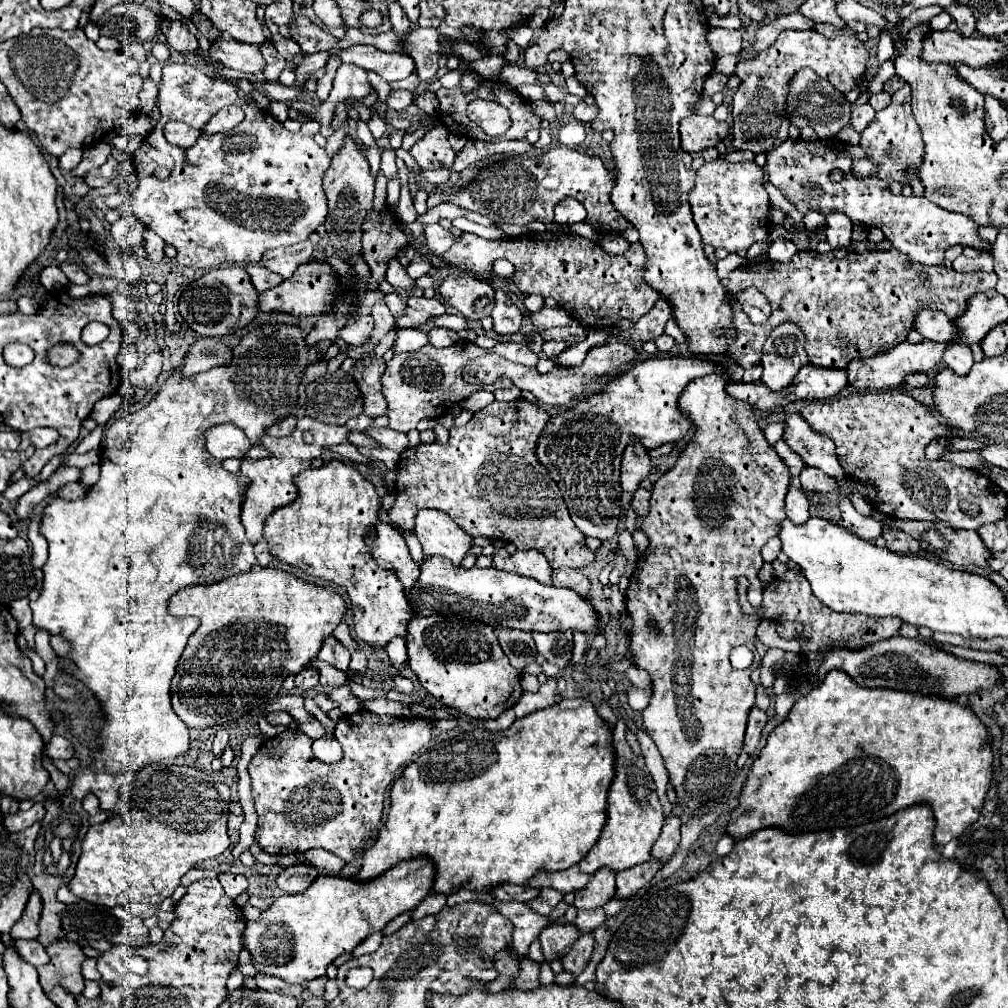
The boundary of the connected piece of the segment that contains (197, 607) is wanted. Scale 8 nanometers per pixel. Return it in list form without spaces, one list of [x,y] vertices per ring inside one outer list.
[[[254,568],[218,584],[182,588],[170,598],[168,612],[200,620],[180,660],[196,656],[192,672],[204,676],[174,676],[172,708],[188,728],[204,730],[232,724],[242,716],[264,716],[266,706],[278,698],[284,678],[298,674],[318,656],[320,644],[342,622],[346,602],[336,590],[306,584],[290,572]]]

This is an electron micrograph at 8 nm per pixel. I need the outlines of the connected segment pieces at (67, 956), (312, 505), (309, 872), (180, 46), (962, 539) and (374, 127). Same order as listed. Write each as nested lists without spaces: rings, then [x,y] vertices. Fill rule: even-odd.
[[[56,942],[46,948],[50,954],[48,966],[38,968],[40,974],[40,986],[44,992],[50,992],[56,984],[64,986],[66,992],[72,992],[78,996],[84,990],[84,980],[80,974],[80,966],[86,960],[80,946],[70,942]]]
[[[338,460],[302,472],[296,486],[298,498],[266,520],[264,538],[270,544],[272,558],[346,588],[358,640],[384,650],[392,638],[406,638],[414,612],[406,602],[402,584],[392,570],[382,570],[370,558],[364,542],[364,534],[376,522],[380,510],[376,488],[358,470]]]
[[[298,864],[288,870],[282,870],[276,876],[276,886],[286,894],[298,894],[304,892],[314,880],[318,878],[318,870],[308,864]]]
[[[172,20],[166,40],[168,40],[168,46],[178,52],[192,54],[198,50],[198,38],[196,34],[190,32],[190,26],[184,20]]]
[[[890,520],[898,530],[910,534],[920,542],[920,548],[954,566],[980,566],[988,568],[988,548],[974,530],[954,530],[940,522],[902,522]]]
[[[370,108],[370,111],[371,119],[367,122],[367,124],[371,131],[371,134],[375,139],[382,138],[387,129],[387,123],[382,120],[382,118],[373,108]]]

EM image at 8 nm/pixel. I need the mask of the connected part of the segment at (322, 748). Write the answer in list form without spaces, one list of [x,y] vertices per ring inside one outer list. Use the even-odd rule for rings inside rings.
[[[324,734],[322,738],[314,740],[314,754],[318,760],[326,762],[326,764],[334,764],[342,758],[342,750],[340,750],[340,744],[336,742],[336,738],[332,734]]]

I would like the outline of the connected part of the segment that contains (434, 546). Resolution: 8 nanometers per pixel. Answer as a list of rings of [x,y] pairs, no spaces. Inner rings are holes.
[[[420,510],[414,534],[422,544],[424,556],[444,556],[452,564],[460,564],[472,548],[472,536],[440,510]]]

